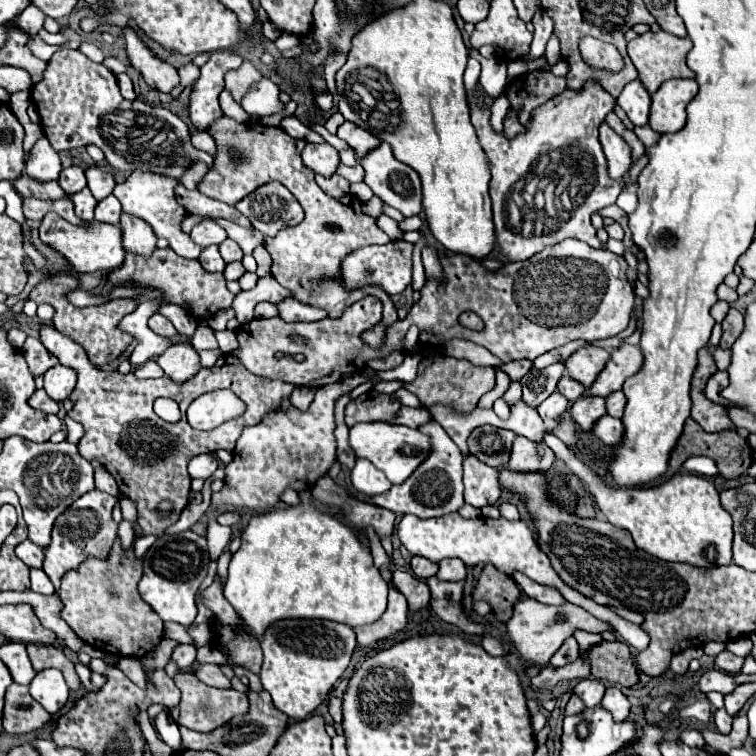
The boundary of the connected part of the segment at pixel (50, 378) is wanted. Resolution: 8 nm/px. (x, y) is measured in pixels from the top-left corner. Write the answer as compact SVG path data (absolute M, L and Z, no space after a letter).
M54 365L44 373L44 389L58 403L68 399L74 385L76 385L76 371L70 367Z

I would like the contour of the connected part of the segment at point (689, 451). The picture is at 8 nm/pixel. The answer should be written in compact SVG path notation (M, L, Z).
M688 419L674 451L670 451L670 469L678 471L682 463L692 455L706 455L714 459L720 475L726 479L736 479L744 473L744 469L750 467L744 465L742 453L742 439L736 431L706 433L694 419Z

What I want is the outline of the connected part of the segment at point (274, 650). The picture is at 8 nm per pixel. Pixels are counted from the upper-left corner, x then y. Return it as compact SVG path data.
M284 619L278 623L272 623L266 633L260 639L262 651L264 651L264 663L260 671L260 679L264 689L272 695L274 705L286 713L292 719L306 719L330 693L330 689L336 685L340 675L346 671L352 651L356 647L356 635L354 629L350 629L344 623L334 621L322 621L322 619Z

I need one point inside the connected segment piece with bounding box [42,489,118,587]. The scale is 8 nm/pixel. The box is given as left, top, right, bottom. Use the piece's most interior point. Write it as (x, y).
(86, 529)

